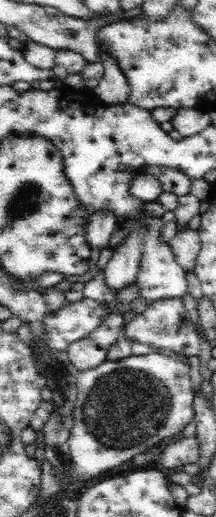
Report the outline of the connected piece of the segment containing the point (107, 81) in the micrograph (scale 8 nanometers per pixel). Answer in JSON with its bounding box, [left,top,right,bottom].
[91,50,129,106]

